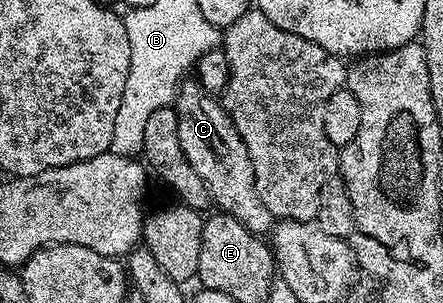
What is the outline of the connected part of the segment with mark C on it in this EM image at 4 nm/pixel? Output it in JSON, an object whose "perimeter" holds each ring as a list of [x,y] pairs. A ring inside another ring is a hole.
{"perimeter":[[[187,77],[182,80],[175,92],[173,106],[177,113],[177,135],[181,137],[181,149],[185,153],[185,161],[189,161],[189,165],[193,165],[197,169],[201,181],[205,181],[211,194],[212,204],[222,214],[232,215],[237,221],[241,221],[241,225],[245,225],[245,229],[249,229],[254,235],[266,236],[272,230],[273,216],[269,213],[269,209],[265,209],[265,205],[257,193],[257,185],[253,177],[253,161],[249,161],[245,141],[241,141],[222,102],[218,98],[212,97],[200,85],[198,78]]]}

